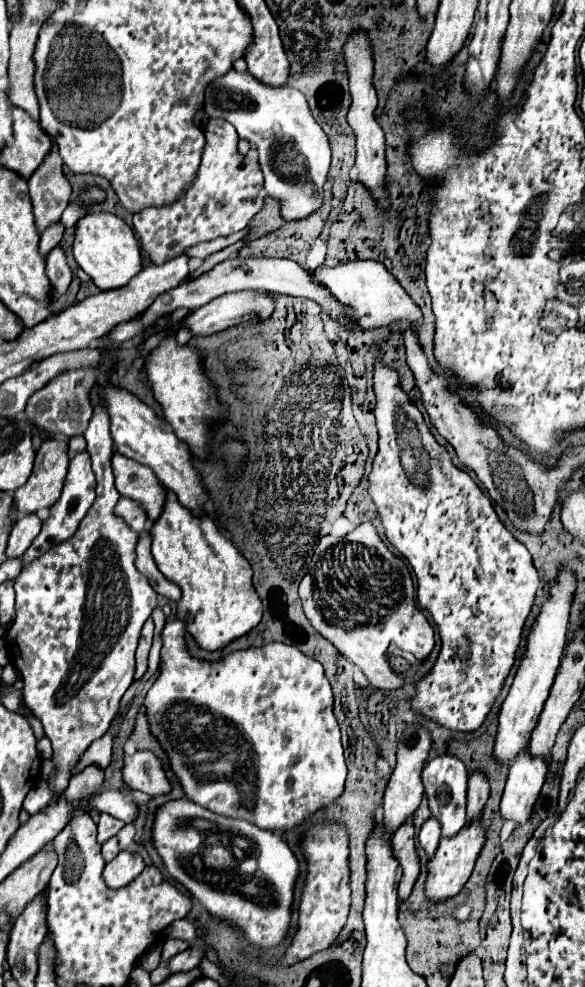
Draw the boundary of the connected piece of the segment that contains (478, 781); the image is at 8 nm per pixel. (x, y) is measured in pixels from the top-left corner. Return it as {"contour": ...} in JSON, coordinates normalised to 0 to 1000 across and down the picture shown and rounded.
{"contour":[[[812,780],[802,786],[798,798],[798,831],[812,831],[822,827],[822,821],[836,809],[836,792],[822,780]]]}

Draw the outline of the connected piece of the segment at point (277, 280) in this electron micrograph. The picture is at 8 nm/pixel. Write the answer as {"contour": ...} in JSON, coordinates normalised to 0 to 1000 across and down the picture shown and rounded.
{"contour":[[[388,261],[385,265],[371,267],[364,274],[357,274],[354,278],[347,278],[344,282],[330,284],[330,286],[313,286],[309,290],[289,294],[289,296],[279,296],[275,300],[265,302],[265,306],[241,318],[241,324],[217,324],[210,328],[203,328],[200,332],[193,332],[190,336],[190,344],[207,349],[207,347],[217,347],[224,344],[227,340],[241,338],[248,332],[255,332],[262,326],[268,326],[272,322],[279,322],[282,318],[292,318],[296,314],[303,312],[320,312],[320,314],[330,314],[330,312],[340,312],[354,306],[361,306],[364,302],[378,300],[378,298],[388,298],[388,296],[405,296],[405,294],[456,294],[456,296],[470,296],[470,298],[494,298],[494,300],[521,300],[521,302],[532,302],[538,306],[545,306],[552,310],[552,314],[566,316],[566,320],[573,324],[579,324],[586,330],[593,332],[610,332],[610,328],[593,320],[593,312],[583,310],[559,294],[552,294],[532,280],[525,274],[518,274],[508,265],[501,263],[474,263],[474,261]]]}

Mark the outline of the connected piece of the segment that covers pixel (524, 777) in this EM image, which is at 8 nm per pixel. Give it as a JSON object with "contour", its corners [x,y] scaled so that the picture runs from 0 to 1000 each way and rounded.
{"contour":[[[894,760],[870,776],[870,788],[867,788],[867,796],[863,796],[863,802],[860,802],[860,811],[856,811],[856,827],[863,831],[877,831],[880,835],[897,835],[908,827],[908,821],[915,817],[915,811],[925,802],[925,796],[932,792],[932,786],[935,786],[935,774],[932,774],[932,768],[928,766],[911,766],[901,760]]]}

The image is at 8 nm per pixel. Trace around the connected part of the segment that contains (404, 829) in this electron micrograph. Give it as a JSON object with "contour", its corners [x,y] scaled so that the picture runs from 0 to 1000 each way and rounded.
{"contour":[[[706,831],[682,837],[672,845],[672,865],[689,879],[689,890],[682,894],[682,912],[692,912],[703,906],[703,900],[716,888],[716,867],[709,861],[709,841]]]}

